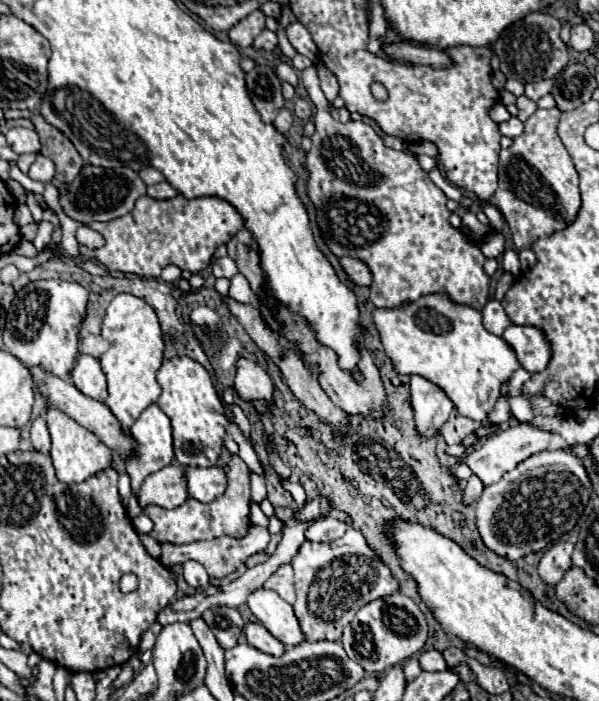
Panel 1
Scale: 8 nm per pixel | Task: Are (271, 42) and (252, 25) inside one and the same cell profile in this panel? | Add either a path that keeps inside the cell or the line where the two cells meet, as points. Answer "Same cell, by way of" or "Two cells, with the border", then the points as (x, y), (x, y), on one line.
Two cells, with the border (251, 46), (253, 40), (266, 28)

